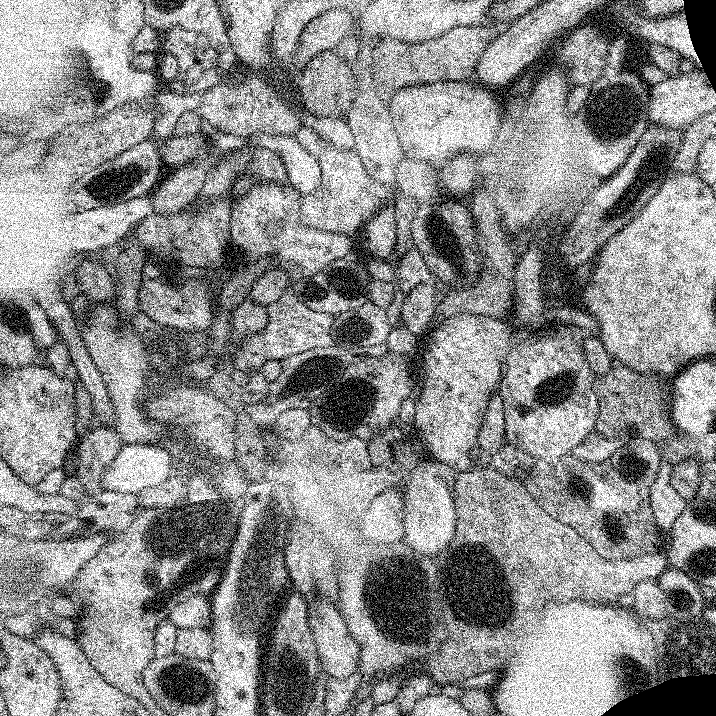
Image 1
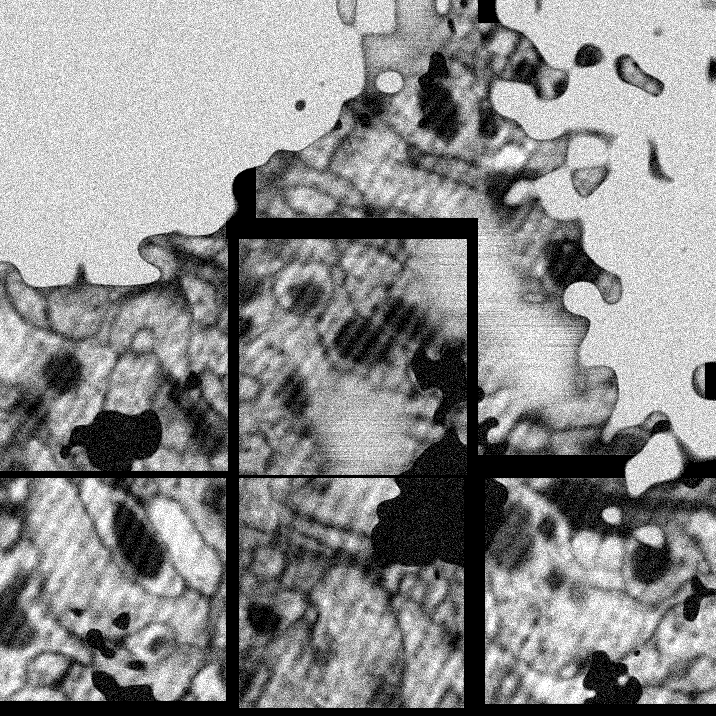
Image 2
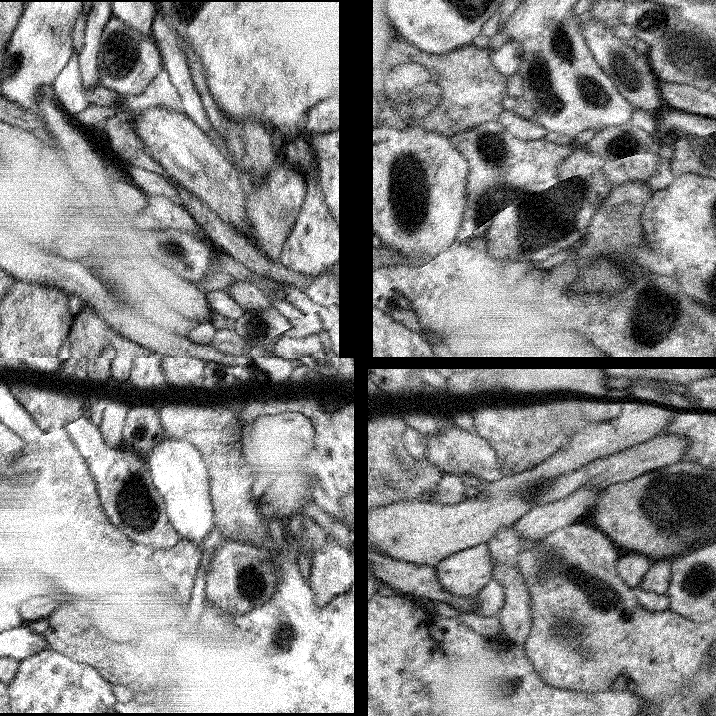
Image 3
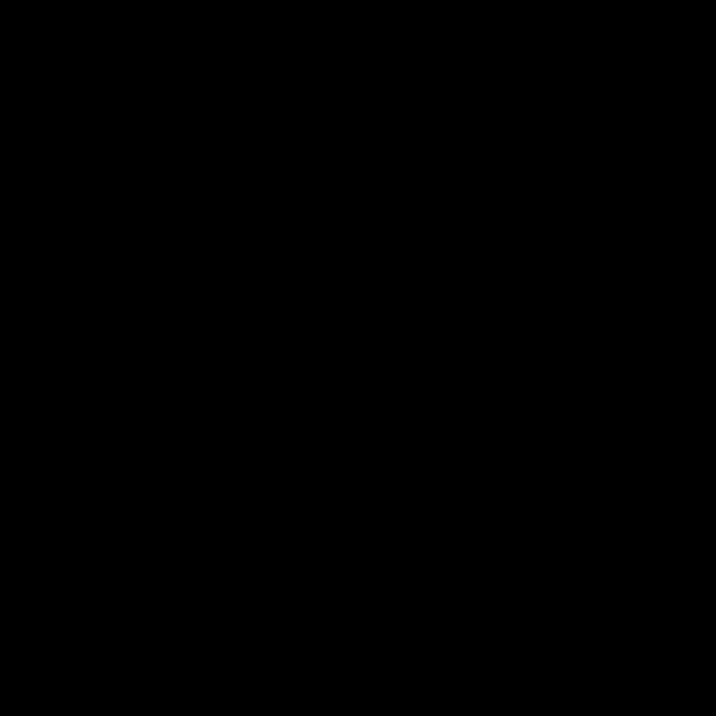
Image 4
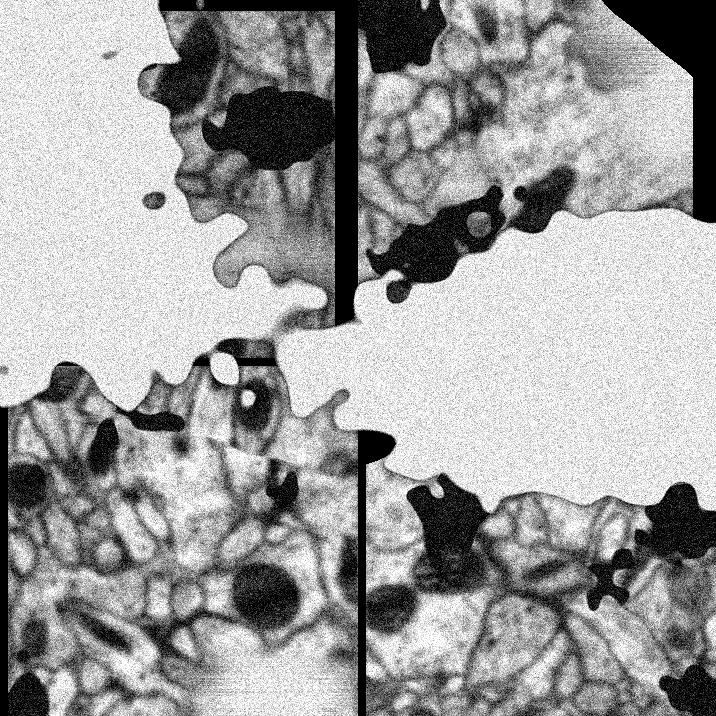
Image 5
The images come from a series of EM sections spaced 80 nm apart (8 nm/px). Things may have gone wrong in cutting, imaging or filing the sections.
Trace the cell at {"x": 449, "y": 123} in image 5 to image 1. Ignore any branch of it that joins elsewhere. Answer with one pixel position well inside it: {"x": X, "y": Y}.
{"x": 136, "y": 469}

